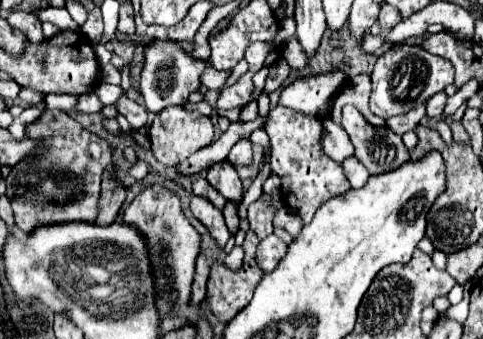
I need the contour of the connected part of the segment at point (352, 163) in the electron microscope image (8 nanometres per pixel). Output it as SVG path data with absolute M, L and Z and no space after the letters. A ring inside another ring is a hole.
M347 157L343 161L343 167L345 167L345 175L347 175L347 179L349 179L349 183L351 183L353 189L363 187L365 181L369 179L369 171L365 169L363 163L359 163L357 157Z

